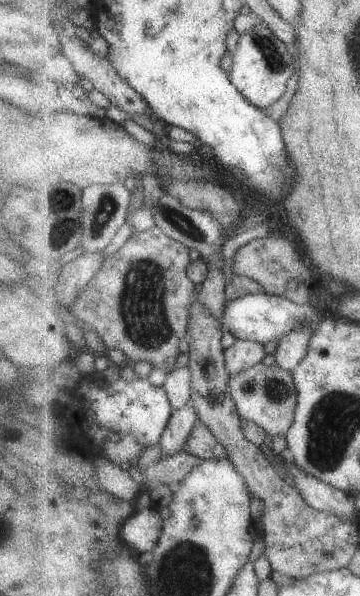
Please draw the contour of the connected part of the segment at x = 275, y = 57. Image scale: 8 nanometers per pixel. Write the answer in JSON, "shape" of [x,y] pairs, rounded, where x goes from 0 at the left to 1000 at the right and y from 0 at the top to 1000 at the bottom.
{"shape":[[[747,45],[719,49],[711,59],[669,60],[644,96],[642,133],[669,156],[725,183],[742,183],[769,173],[797,156],[797,143],[814,134],[808,129],[831,122],[819,86]]]}

